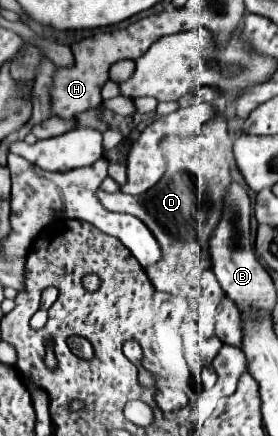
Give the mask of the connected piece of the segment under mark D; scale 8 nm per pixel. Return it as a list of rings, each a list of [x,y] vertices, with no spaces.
[[[215,119],[213,123],[209,121],[195,137],[165,137],[165,153],[169,157],[169,165],[165,175],[161,177],[161,183],[157,183],[153,191],[131,199],[121,191],[97,191],[99,201],[109,211],[131,213],[143,219],[143,223],[155,235],[157,243],[161,243],[163,257],[153,263],[153,267],[145,267],[147,277],[157,291],[165,291],[171,295],[201,293],[199,275],[205,269],[211,269],[209,235],[221,219],[221,199],[225,199],[225,187],[229,187],[231,183],[231,141],[233,135],[229,135],[223,119]]]

